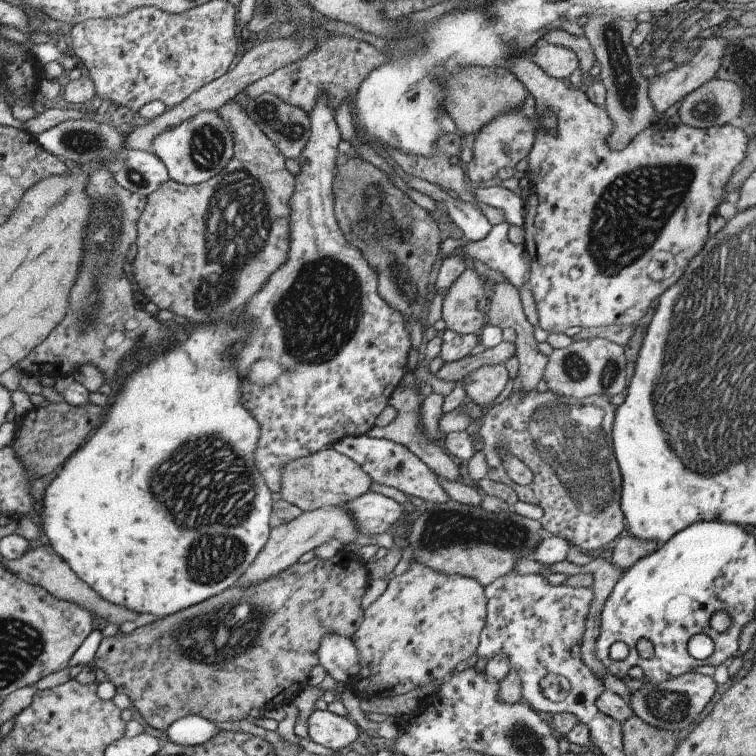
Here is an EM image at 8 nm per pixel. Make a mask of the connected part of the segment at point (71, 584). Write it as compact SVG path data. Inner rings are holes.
M29 542L29 544L29 548L20 557L1 562L11 574L27 584L40 586L55 598L75 603L89 612L94 612L99 618L108 622L119 625L121 622L129 622L138 617L139 614L134 613L131 609L124 609L122 606L113 605L112 602L103 600L85 582L75 576L69 565L59 555L49 554L39 542Z

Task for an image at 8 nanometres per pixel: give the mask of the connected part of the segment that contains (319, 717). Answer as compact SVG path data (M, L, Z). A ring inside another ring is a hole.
M313 709L305 724L308 738L330 748L334 754L346 750L346 746L359 736L359 728L347 715L339 716L327 709Z

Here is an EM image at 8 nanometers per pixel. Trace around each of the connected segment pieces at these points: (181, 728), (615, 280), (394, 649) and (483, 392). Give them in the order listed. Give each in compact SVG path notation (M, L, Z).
M187 715L176 719L165 730L165 734L172 743L183 746L205 744L219 730L214 724L199 715Z
M527 55L519 56L514 62L507 58L507 72L513 72L515 78L523 83L525 90L530 93L535 104L535 112L543 114L545 108L549 108L555 114L554 133L548 133L543 127L538 128L531 150L527 153L527 177L531 184L531 194L524 200L523 215L523 243L524 251L529 255L530 273L528 274L527 288L531 291L535 301L536 313L538 314L538 326L545 332L565 332L567 328L579 326L579 328L595 327L597 331L605 327L615 326L623 328L625 324L635 325L641 318L647 307L655 298L670 286L673 286L683 274L686 264L703 248L707 236L707 220L716 212L717 206L723 202L725 184L729 180L739 162L745 158L752 148L753 139L738 129L735 124L712 126L706 129L688 127L681 124L677 128L667 128L651 125L638 132L631 142L627 143L621 150L613 150L608 147L607 139L612 133L612 120L606 115L604 107L599 107L589 102L584 92L570 86L568 81L559 80L545 74L537 65L529 62Z
M412 552L412 562L409 570L404 574L393 576L388 580L384 592L373 603L363 610L363 616L360 625L356 628L354 634L349 638L358 650L358 659L360 660L360 670L345 684L354 684L363 689L364 695L366 694L381 694L397 696L403 693L409 693L415 688L428 685L431 680L436 678L446 679L453 672L460 669L466 658L476 652L478 645L478 636L480 630L483 628L486 619L486 598L484 595L483 587L475 580L469 577L462 577L459 575L446 575L427 568L425 565L419 564Z
M497 363L483 365L468 372L462 378L462 385L467 398L473 402L477 400L479 406L485 406L503 390L507 379L504 363Z

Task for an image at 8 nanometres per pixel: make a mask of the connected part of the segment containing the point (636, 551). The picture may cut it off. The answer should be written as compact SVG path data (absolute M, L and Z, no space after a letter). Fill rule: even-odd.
M627 530L620 534L615 547L612 549L611 564L621 571L626 571L640 558L660 547L655 541L640 541L633 538Z

